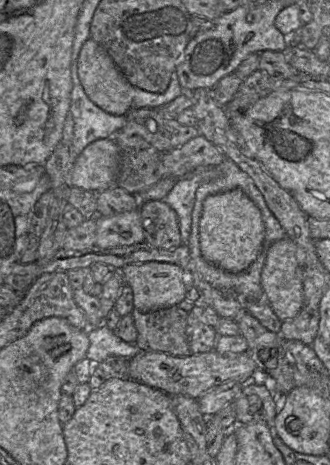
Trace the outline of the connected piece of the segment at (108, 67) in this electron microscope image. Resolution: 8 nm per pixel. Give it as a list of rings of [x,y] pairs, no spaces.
[[[93,38],[82,45],[78,56],[78,76],[88,98],[105,112],[124,116],[132,109],[134,86],[117,67],[108,52]]]

